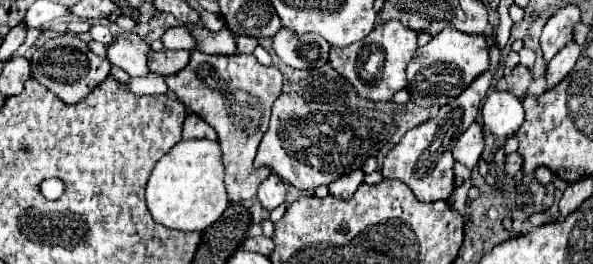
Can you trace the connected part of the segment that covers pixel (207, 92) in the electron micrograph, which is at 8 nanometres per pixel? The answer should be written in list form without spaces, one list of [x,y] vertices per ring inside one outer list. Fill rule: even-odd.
[[[191,51],[191,61],[185,69],[165,79],[167,87],[177,95],[189,113],[199,115],[207,121],[219,135],[219,147],[225,165],[225,189],[229,199],[243,201],[253,199],[261,181],[269,177],[269,171],[257,171],[253,159],[261,137],[267,131],[271,105],[281,95],[283,75],[275,67],[259,65],[253,55],[205,55],[201,51]],[[207,85],[219,85],[211,89]]]

